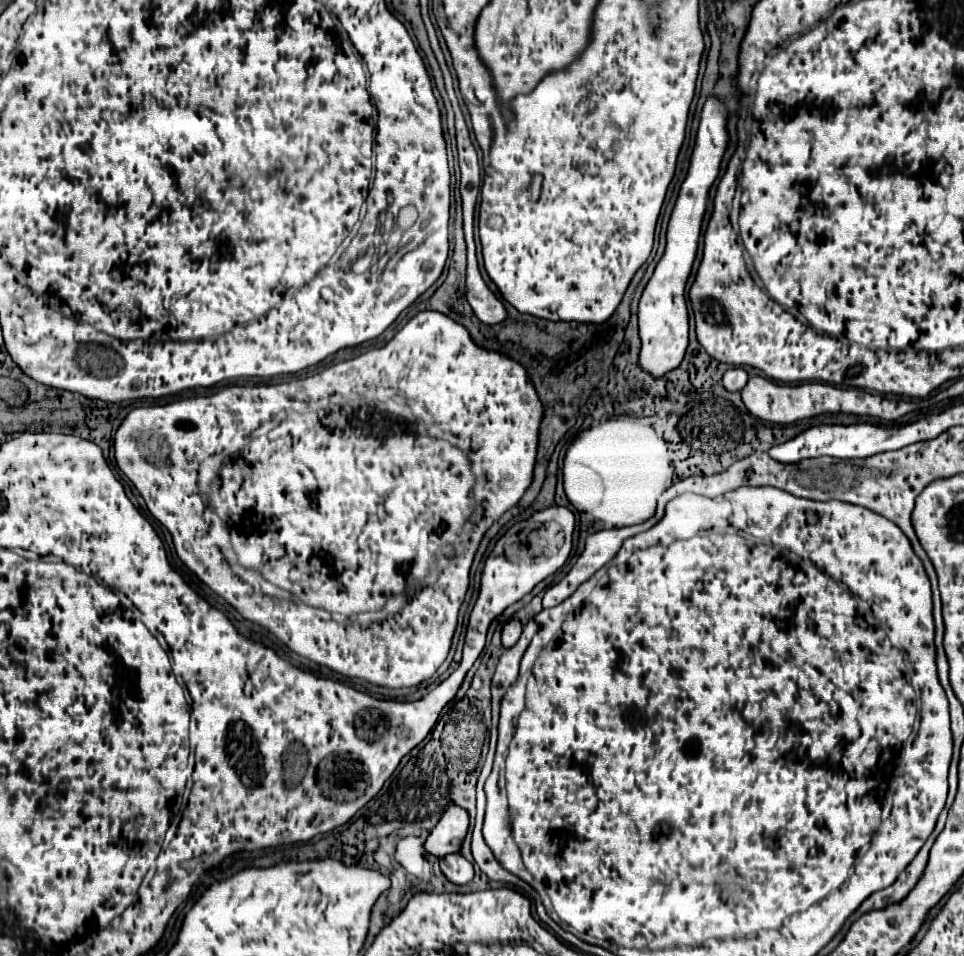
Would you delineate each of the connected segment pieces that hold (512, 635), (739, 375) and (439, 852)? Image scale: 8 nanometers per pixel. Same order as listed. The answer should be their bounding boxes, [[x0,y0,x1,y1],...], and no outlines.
[[501,618,521,648],[723,368,749,392],[425,806,469,856]]

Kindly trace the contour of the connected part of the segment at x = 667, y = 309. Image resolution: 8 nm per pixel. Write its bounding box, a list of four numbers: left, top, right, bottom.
[639,98,729,376]

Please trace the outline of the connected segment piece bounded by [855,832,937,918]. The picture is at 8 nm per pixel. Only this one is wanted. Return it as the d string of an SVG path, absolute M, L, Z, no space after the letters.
M933 832L929 836L929 840L919 850L919 854L915 856L915 860L901 872L901 876L889 888L881 890L881 892L875 892L873 896L869 896L869 900L865 900L865 904L861 904L861 908L857 910L855 918L861 916L863 912L869 912L869 910L875 910L875 908L885 908L887 904L897 902L897 900L903 900L907 896L907 892L915 886L915 882L919 880L919 876L921 876L921 872L923 872L923 868L927 864L927 854L929 854L929 848L931 848L935 836L937 836L937 832Z

